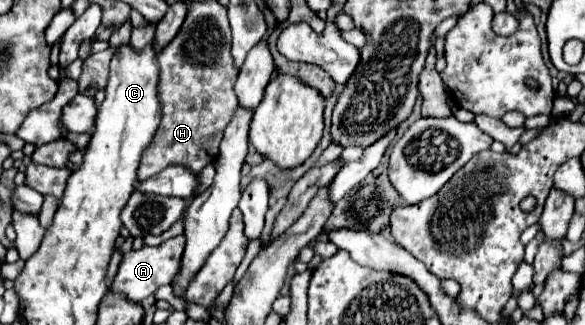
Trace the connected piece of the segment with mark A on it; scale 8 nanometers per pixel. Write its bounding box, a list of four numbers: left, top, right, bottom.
[110,235,186,303]

